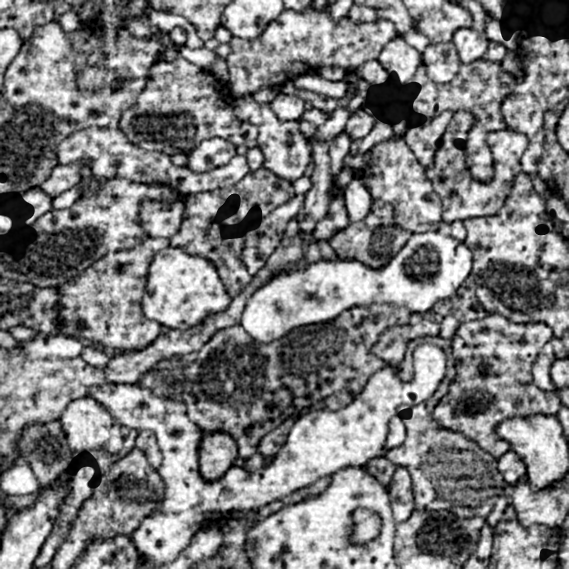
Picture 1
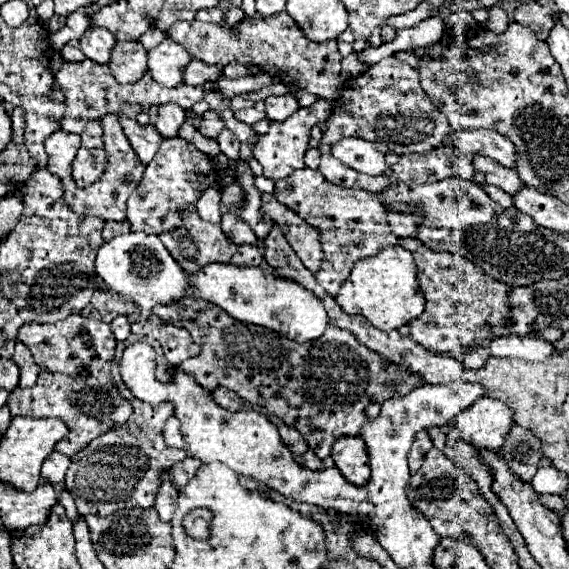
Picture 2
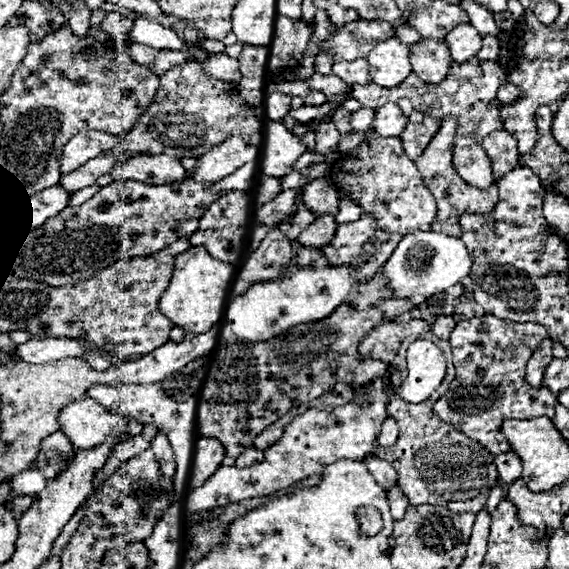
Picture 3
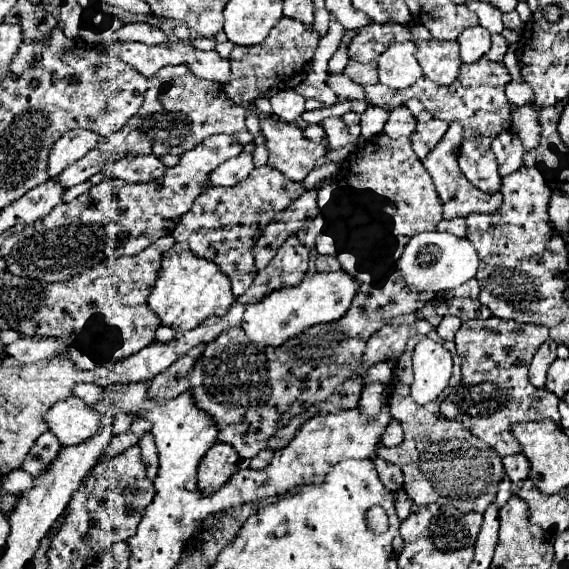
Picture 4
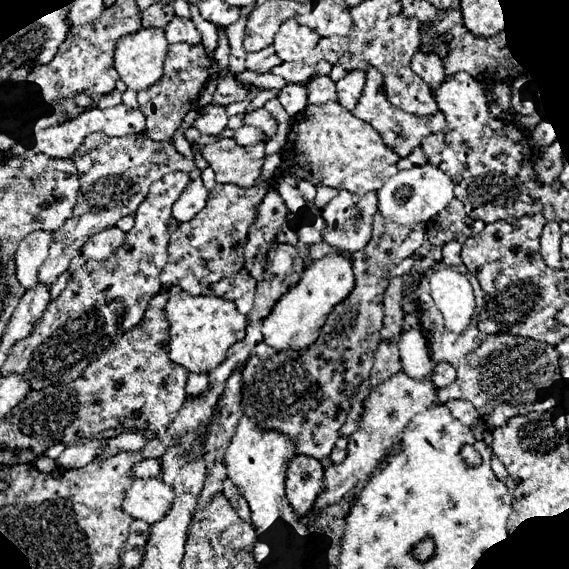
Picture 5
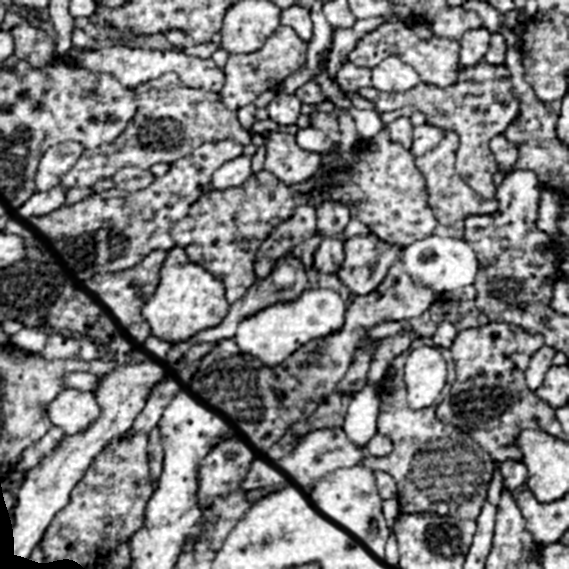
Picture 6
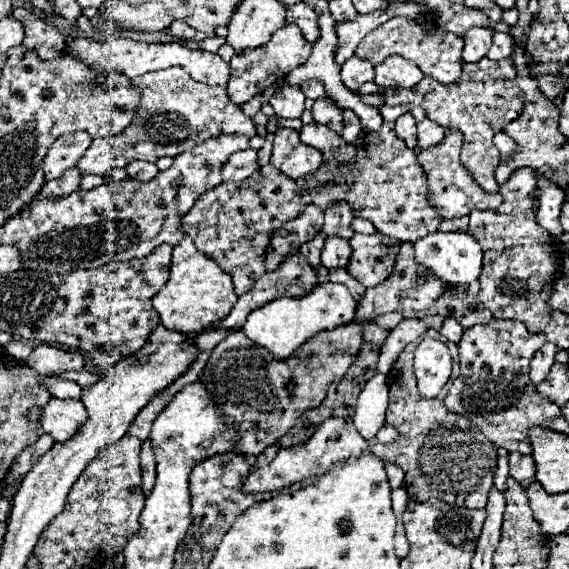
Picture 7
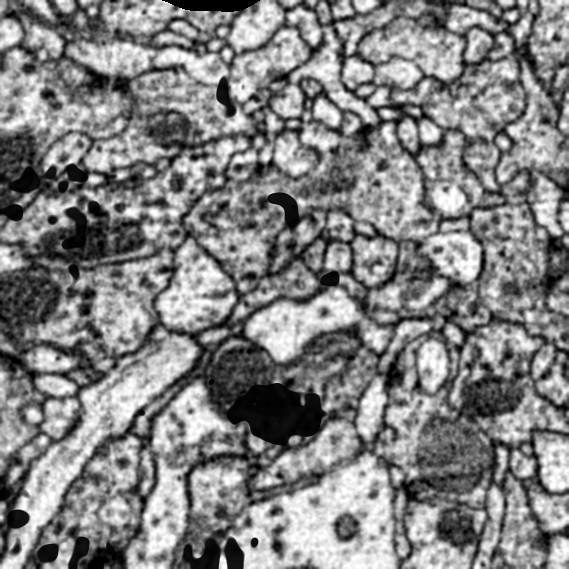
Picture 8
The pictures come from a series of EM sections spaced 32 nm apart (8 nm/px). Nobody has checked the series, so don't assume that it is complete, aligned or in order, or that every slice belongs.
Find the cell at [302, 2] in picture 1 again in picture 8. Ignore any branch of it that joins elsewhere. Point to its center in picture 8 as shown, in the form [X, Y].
[306, 20]

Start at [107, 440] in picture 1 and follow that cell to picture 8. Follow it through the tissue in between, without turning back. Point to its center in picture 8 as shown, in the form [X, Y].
[59, 416]

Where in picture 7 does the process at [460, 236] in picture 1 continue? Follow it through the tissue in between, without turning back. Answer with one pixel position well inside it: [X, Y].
[460, 225]

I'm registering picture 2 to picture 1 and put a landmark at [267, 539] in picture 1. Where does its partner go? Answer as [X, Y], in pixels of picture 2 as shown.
[301, 539]

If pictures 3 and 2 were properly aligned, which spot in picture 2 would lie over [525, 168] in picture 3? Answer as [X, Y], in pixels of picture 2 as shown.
[38, 169]

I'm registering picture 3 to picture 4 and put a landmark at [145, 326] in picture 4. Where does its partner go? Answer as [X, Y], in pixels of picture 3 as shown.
[157, 328]

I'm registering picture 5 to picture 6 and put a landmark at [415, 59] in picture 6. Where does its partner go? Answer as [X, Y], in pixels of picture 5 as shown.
[307, 20]

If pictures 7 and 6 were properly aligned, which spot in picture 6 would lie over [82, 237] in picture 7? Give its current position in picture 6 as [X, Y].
[73, 248]

